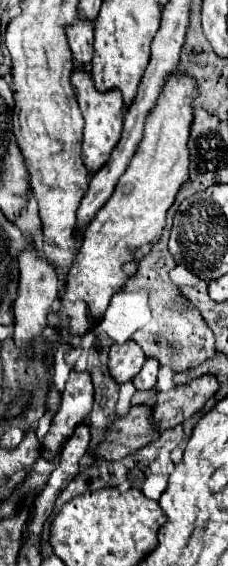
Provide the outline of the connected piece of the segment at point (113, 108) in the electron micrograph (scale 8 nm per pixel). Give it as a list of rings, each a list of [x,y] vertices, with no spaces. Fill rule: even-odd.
[[[79,65],[73,69],[71,75],[71,83],[75,83],[77,89],[77,99],[79,99],[79,107],[85,119],[85,127],[83,127],[83,163],[87,167],[89,173],[95,173],[99,167],[103,167],[103,163],[107,163],[113,147],[119,143],[121,139],[121,125],[123,125],[123,95],[113,89],[113,91],[97,91],[93,85],[93,77],[89,75],[89,71]]]

